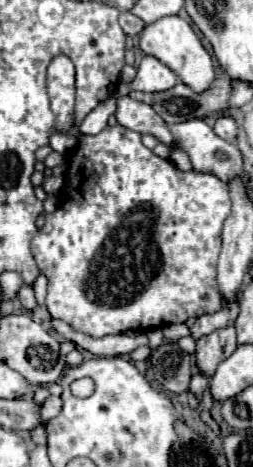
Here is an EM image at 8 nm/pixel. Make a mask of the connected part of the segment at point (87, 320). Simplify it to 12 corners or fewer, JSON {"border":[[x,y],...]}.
{"border":[[123,125],[73,135],[31,241],[47,309],[105,337],[219,311],[227,183]]}

